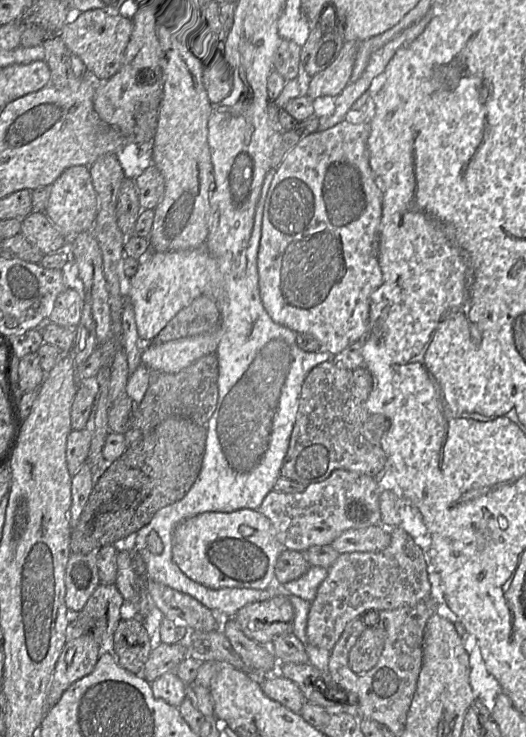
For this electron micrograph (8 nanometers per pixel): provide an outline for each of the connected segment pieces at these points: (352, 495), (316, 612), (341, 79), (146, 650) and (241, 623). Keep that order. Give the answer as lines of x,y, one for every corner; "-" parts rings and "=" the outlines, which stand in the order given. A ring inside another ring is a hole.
338,469
324,481
308,485
301,493
270,491
258,510
268,518
284,549
305,552
312,546
330,545
346,530
379,525
381,521
380,493
375,477
=
401,528
390,529
391,542
379,552
350,552
340,554
328,569
328,574
320,584
316,596
310,602
306,636
308,643
331,651
349,622
368,610
393,610
414,605
431,594
427,574
425,554
412,537
=
345,41
336,60
325,70
308,79
308,96
336,98
350,83
359,45
362,42
=
123,616
113,633
112,653
126,671
141,675
153,644
139,617
=
278,594
242,607
232,618
247,638
270,646
278,636
292,632
294,610
288,597

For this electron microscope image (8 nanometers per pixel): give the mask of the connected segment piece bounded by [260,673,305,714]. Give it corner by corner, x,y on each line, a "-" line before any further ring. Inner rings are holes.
274,673
260,682
263,693
294,713
300,713
305,698
298,686
280,673

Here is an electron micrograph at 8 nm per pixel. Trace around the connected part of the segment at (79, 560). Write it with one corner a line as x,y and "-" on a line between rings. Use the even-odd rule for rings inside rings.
97,552
70,554
65,570
65,603
70,614
80,612
100,584

